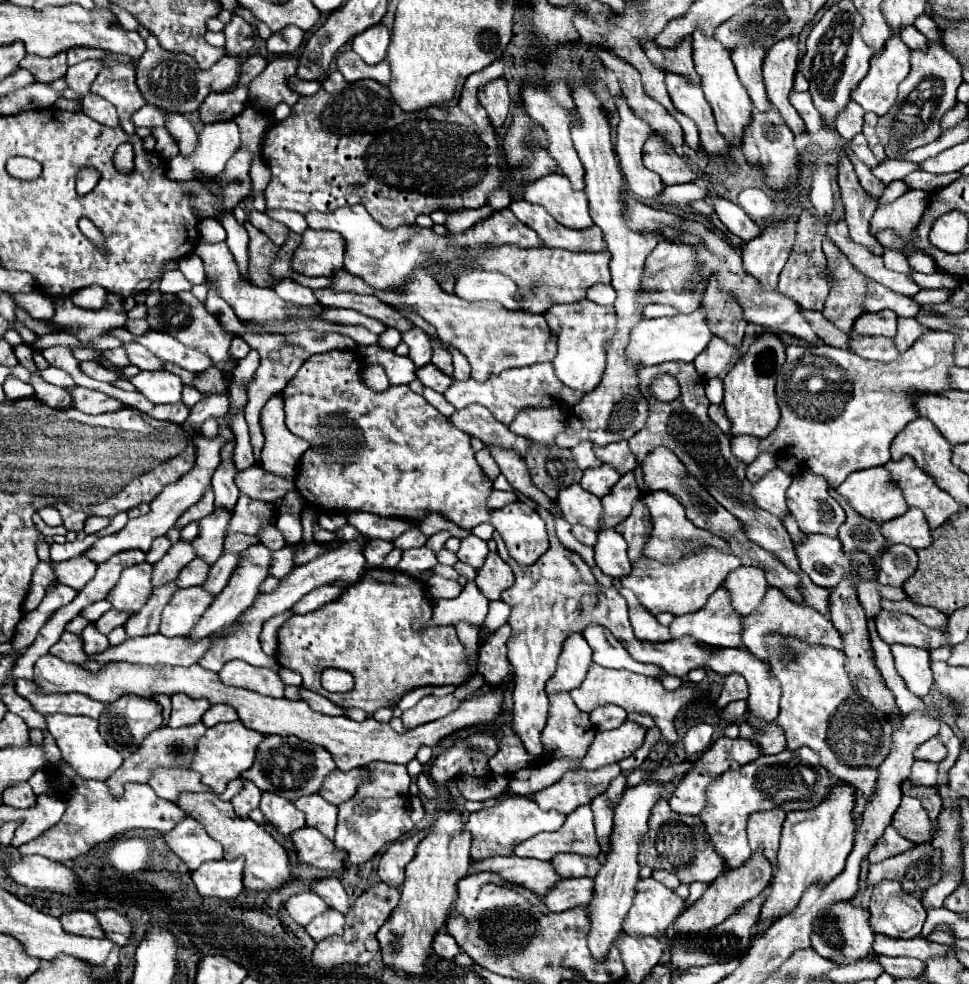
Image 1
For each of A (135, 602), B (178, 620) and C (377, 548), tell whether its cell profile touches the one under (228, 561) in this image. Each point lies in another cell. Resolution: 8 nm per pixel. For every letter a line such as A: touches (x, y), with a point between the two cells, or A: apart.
A: apart
B: touches (207, 592)
C: apart

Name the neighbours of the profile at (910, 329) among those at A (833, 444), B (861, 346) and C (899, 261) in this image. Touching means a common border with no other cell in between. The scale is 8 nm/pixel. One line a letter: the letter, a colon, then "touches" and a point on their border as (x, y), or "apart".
A: touches (915, 342)
B: touches (896, 345)
C: apart

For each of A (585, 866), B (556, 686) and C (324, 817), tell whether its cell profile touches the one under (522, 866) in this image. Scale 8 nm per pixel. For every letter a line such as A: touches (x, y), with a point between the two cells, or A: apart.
A: touches (555, 870)
B: apart
C: apart

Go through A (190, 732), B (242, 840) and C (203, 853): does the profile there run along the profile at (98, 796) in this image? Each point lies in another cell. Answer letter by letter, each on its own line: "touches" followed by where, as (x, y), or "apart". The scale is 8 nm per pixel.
A: touches (123, 789)
B: touches (181, 808)
C: touches (173, 826)

